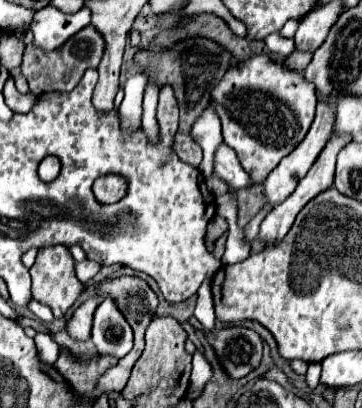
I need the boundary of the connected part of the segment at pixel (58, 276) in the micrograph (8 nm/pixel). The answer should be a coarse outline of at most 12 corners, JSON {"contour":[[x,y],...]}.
{"contour":[[67,246],[41,248],[33,298],[63,318],[81,294]]}

